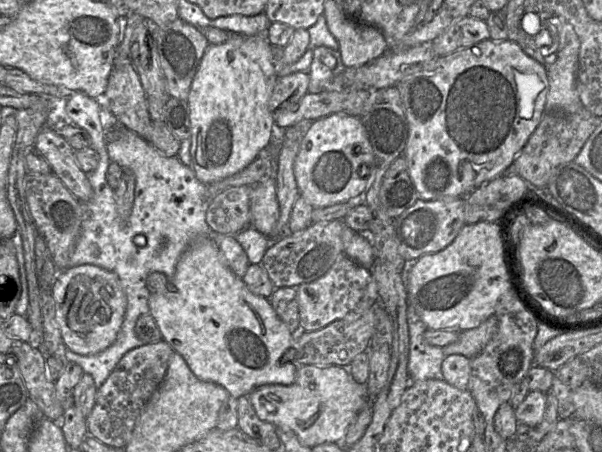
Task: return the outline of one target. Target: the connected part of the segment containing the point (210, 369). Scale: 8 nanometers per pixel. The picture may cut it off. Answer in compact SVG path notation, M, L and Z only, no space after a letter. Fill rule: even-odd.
M208 237L195 239L178 260L175 273L168 282L165 292L150 293L149 314L154 318L162 339L183 357L198 379L221 385L237 399L262 385L291 385L295 382L298 365L284 360L284 354L292 348L297 334L289 331L268 298L254 295L242 278L232 272L216 241Z

